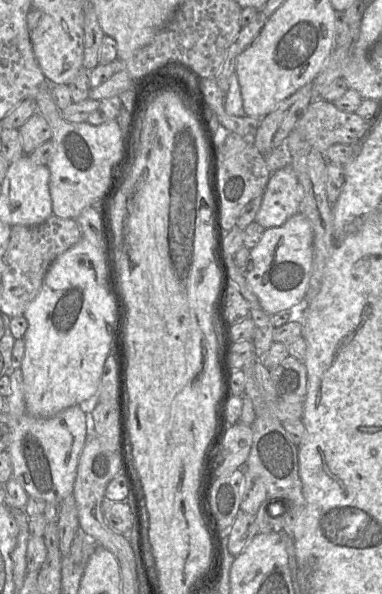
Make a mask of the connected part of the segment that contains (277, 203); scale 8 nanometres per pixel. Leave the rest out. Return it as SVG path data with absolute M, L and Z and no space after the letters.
M291 165L281 168L271 174L255 220L264 229L281 226L299 212L303 197L303 187Z

